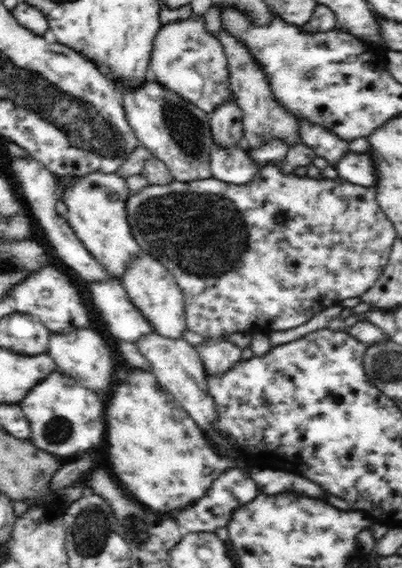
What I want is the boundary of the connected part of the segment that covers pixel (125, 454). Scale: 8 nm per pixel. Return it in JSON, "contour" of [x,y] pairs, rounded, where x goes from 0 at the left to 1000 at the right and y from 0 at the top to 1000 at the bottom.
{"contour":[[[326,646],[301,658],[294,680],[266,704],[266,803],[281,835],[306,849],[306,856],[366,894],[386,901],[425,901],[475,891],[485,880],[505,877],[557,827],[600,820],[602,813],[572,805],[550,805],[510,776],[502,757],[473,734],[430,695],[415,690],[376,653]]]}

